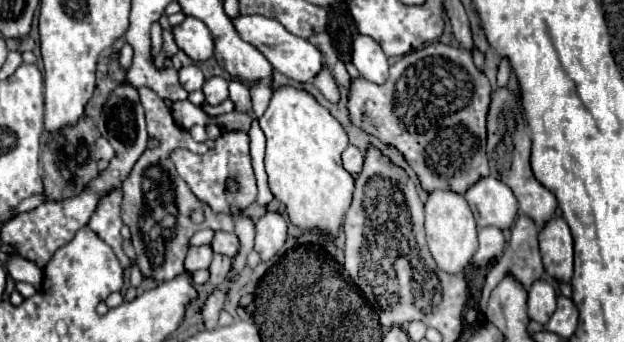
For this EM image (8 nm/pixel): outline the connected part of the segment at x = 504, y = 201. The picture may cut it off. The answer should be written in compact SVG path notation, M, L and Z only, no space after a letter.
M494 177L480 179L476 185L472 185L472 189L468 189L464 199L470 205L478 227L498 227L504 231L512 225L518 213L512 189Z

